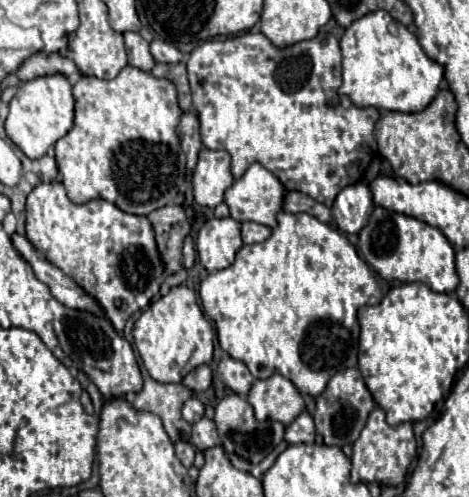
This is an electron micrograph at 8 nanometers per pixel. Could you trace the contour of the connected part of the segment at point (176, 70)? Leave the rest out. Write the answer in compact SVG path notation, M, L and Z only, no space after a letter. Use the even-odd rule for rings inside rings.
M176 62L176 64L156 64L152 74L156 78L170 78L176 88L178 88L178 100L180 100L180 108L184 112L192 110L192 96L190 96L190 86L188 86L188 74L186 74L186 64L184 62Z

